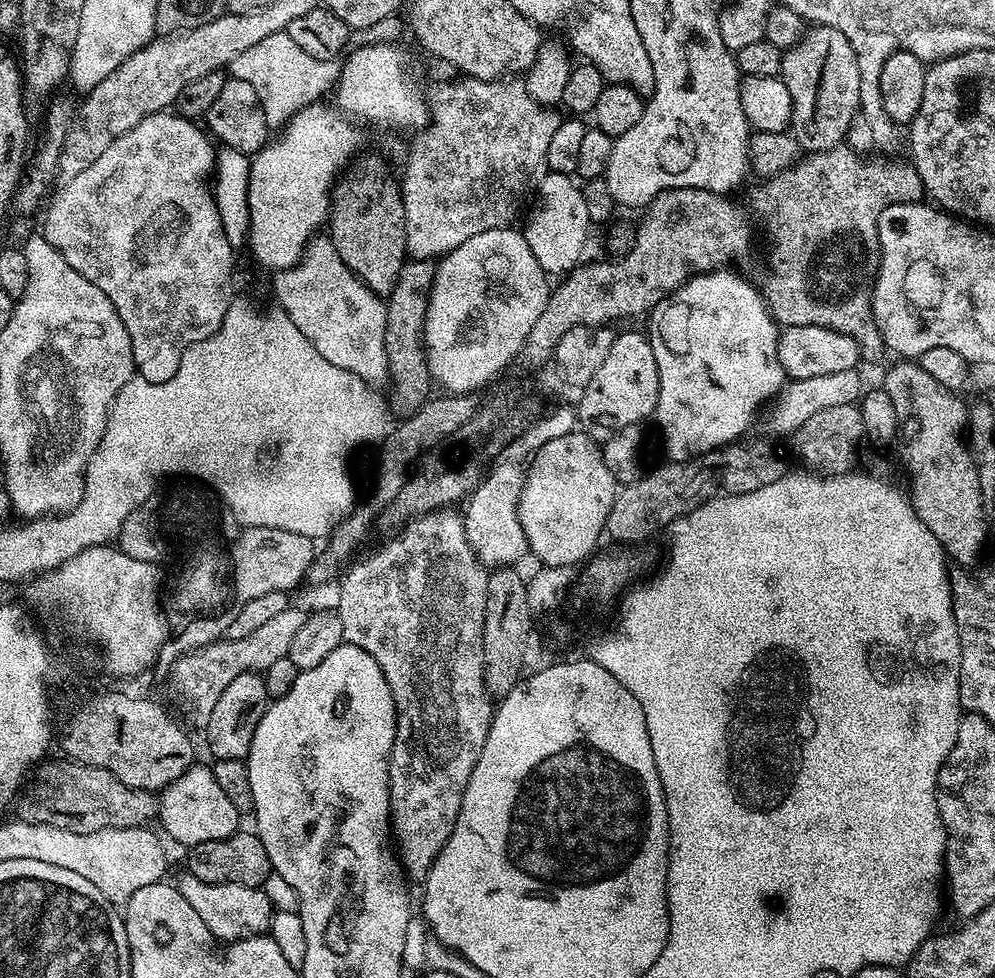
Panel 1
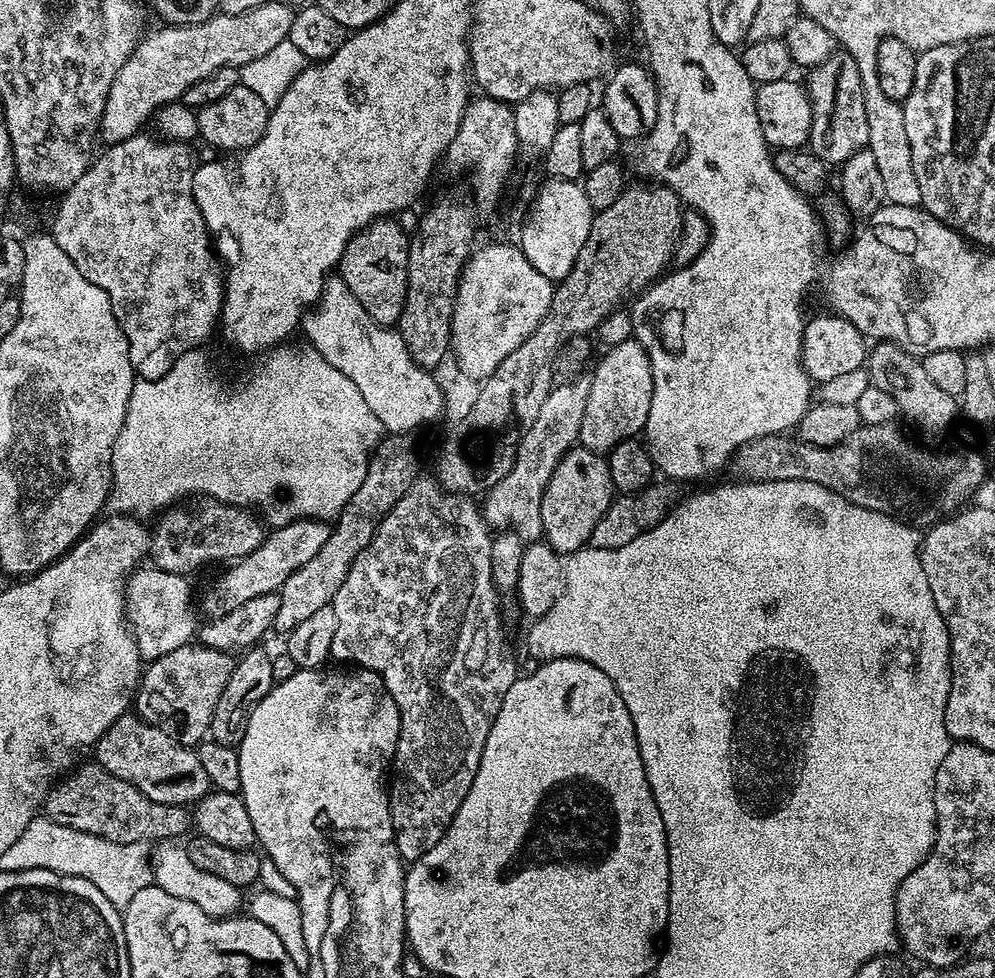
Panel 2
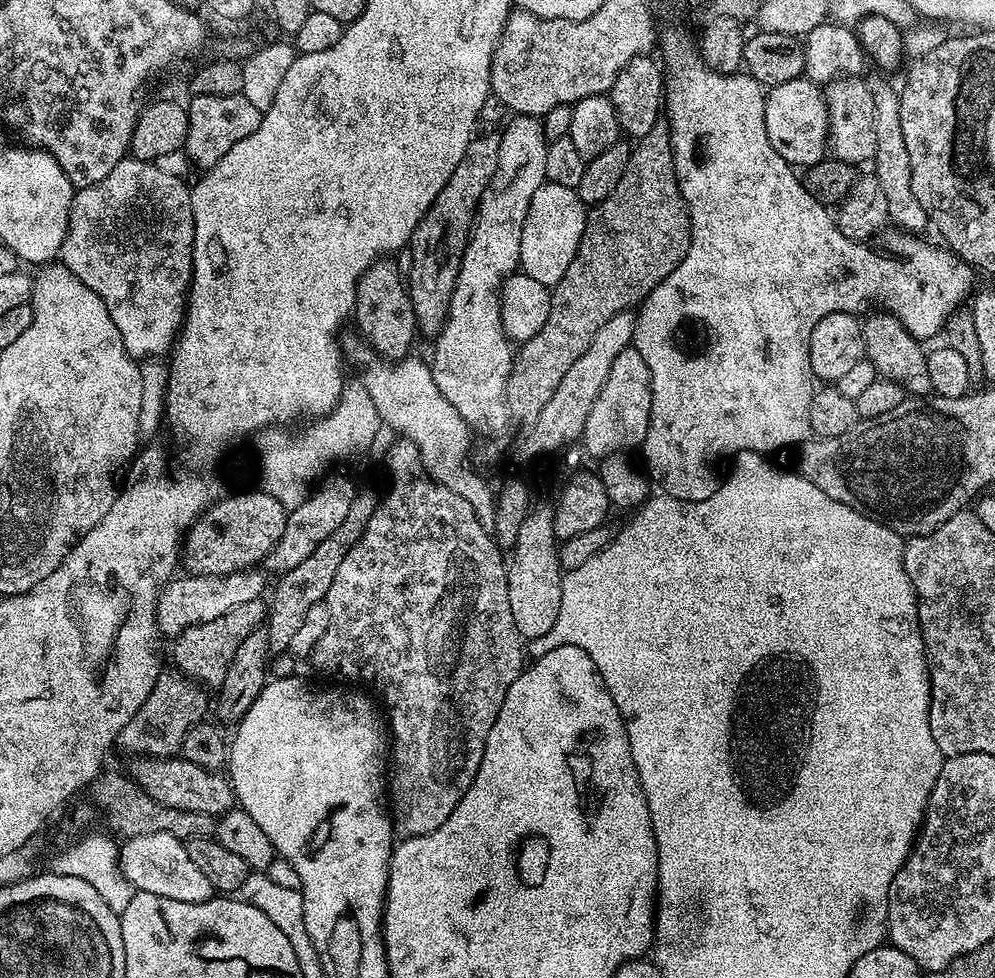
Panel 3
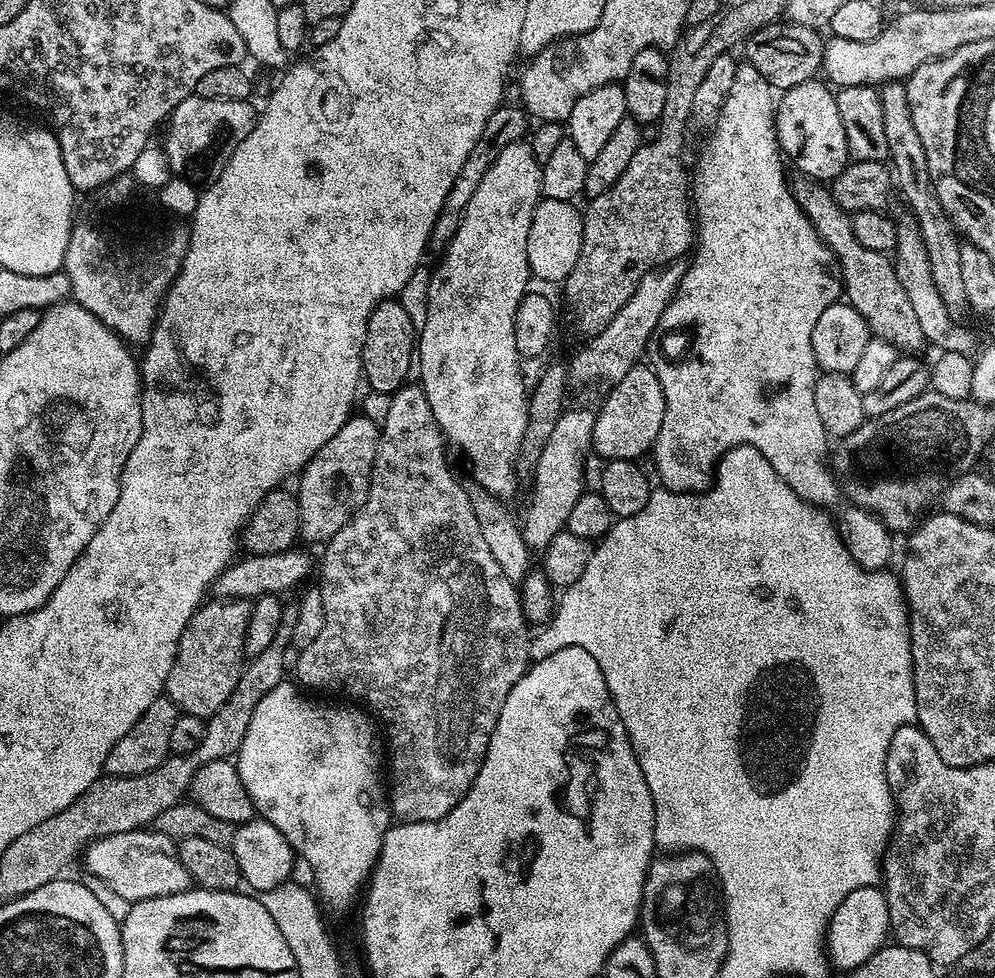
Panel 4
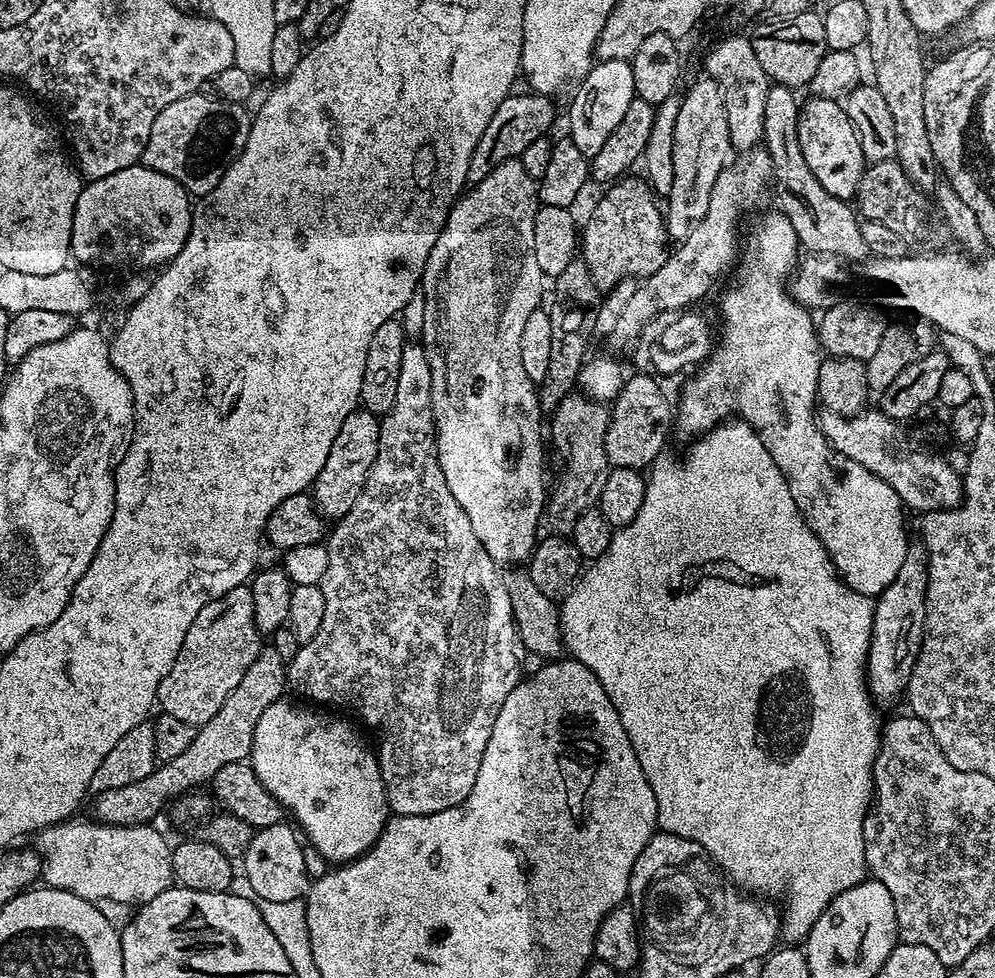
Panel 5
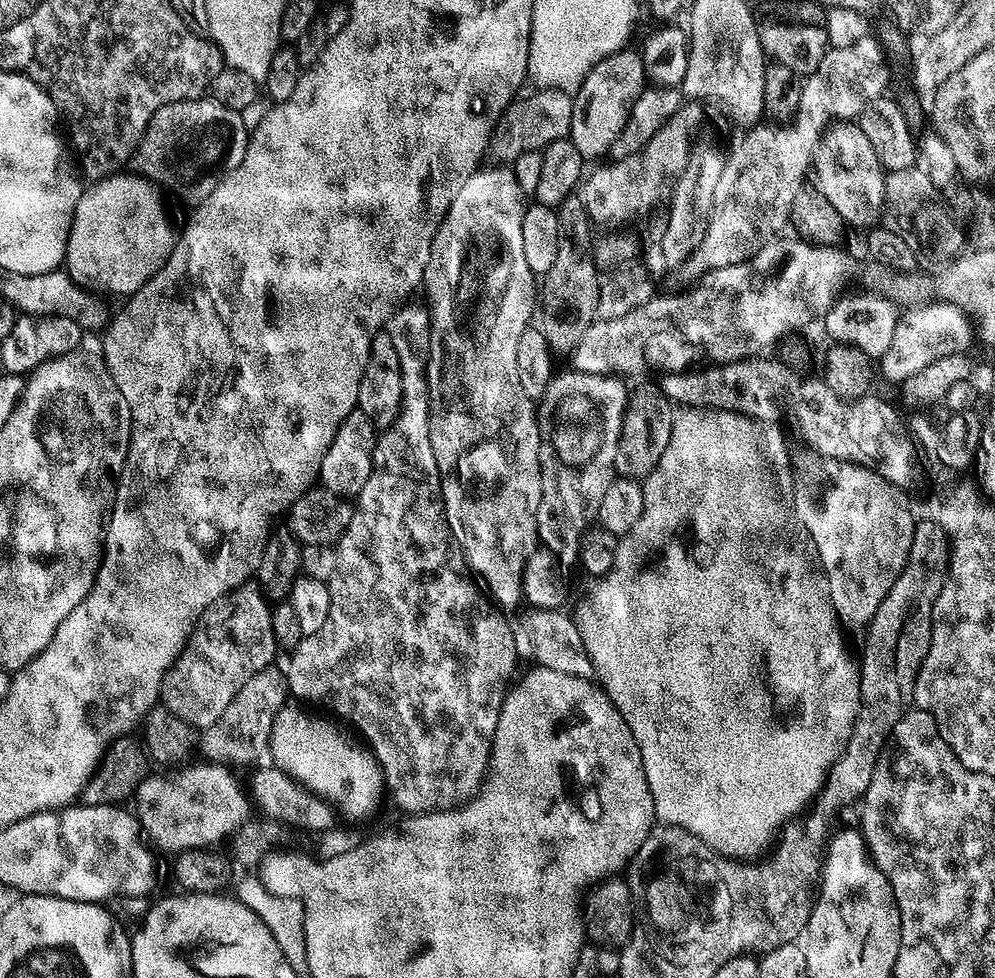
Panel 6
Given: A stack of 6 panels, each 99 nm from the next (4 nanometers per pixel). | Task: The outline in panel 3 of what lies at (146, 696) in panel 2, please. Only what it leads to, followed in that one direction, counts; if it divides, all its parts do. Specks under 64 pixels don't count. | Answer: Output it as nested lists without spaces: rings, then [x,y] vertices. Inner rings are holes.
[[[179,670],[161,671],[160,677],[154,682],[154,690],[150,690],[150,698],[142,702],[142,710],[126,722],[118,744],[136,756],[158,756],[172,758],[182,746],[182,738],[186,738],[186,730],[190,726],[201,723],[205,719],[204,711],[209,711],[209,693],[197,681],[186,678]]]

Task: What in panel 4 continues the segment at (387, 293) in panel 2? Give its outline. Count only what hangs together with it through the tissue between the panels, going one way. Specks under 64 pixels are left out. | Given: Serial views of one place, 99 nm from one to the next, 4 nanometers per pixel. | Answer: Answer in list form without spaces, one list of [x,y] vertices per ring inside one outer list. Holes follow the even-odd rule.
[[[399,299],[383,300],[370,314],[366,338],[360,355],[362,380],[376,392],[391,394],[405,387],[408,371],[414,368],[414,353],[418,348],[418,328],[412,316],[400,305]]]

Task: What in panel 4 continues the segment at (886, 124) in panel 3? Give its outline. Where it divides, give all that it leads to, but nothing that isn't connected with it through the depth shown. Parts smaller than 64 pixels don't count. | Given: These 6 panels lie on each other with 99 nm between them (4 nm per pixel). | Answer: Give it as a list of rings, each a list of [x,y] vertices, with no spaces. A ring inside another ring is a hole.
[[[912,218],[899,221],[896,224],[896,246],[894,249],[894,263],[896,266],[896,277],[898,282],[906,290],[910,302],[914,306],[914,315],[922,326],[922,334],[929,345],[933,344],[940,352],[950,354],[962,354],[963,356],[975,357],[978,352],[976,348],[976,336],[972,332],[952,332],[954,321],[946,310],[946,305],[939,297],[935,288],[934,278],[931,277],[930,262],[927,260],[926,246],[923,244],[922,234],[919,226]]]

